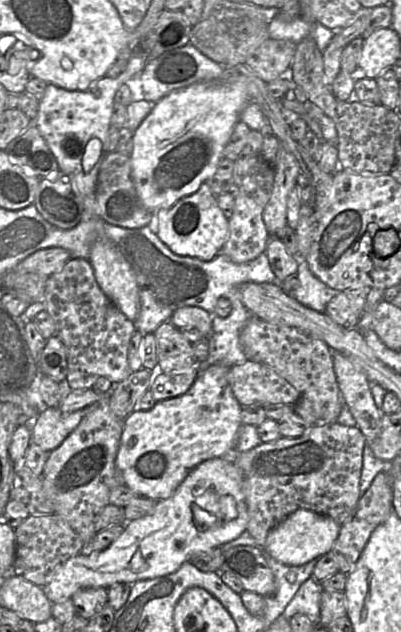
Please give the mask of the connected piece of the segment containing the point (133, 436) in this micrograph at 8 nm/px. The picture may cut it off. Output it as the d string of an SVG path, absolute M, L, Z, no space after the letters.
M211 365L198 373L186 393L157 401L149 410L135 410L125 418L115 464L130 489L141 497L167 499L198 464L232 452L242 424L242 406L233 394L228 373L228 367Z

